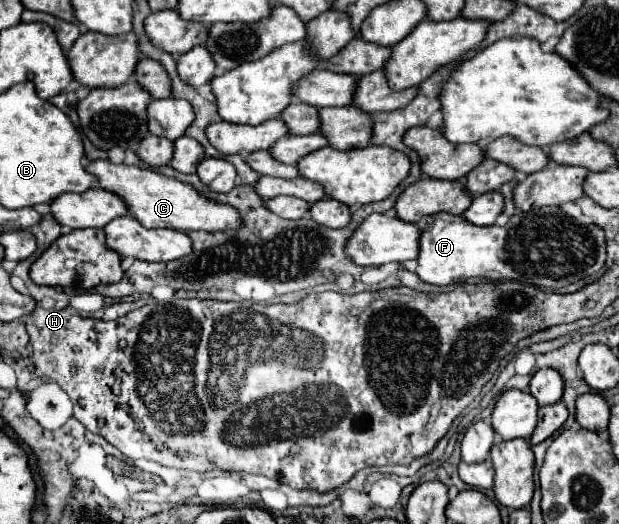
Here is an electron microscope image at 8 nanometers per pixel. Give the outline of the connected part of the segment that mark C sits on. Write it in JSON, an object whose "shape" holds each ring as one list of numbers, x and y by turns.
{"shape":[[97,159,87,165,87,171,93,173,99,181,99,185,107,191,117,193,125,199,129,205,133,217,147,229,177,229,177,231,227,231,227,229,239,229,243,225,241,213,225,205,221,201,213,201,205,195,201,195,193,185,181,183,173,177,161,175,151,169,141,169,133,165,115,165,111,161]]}

